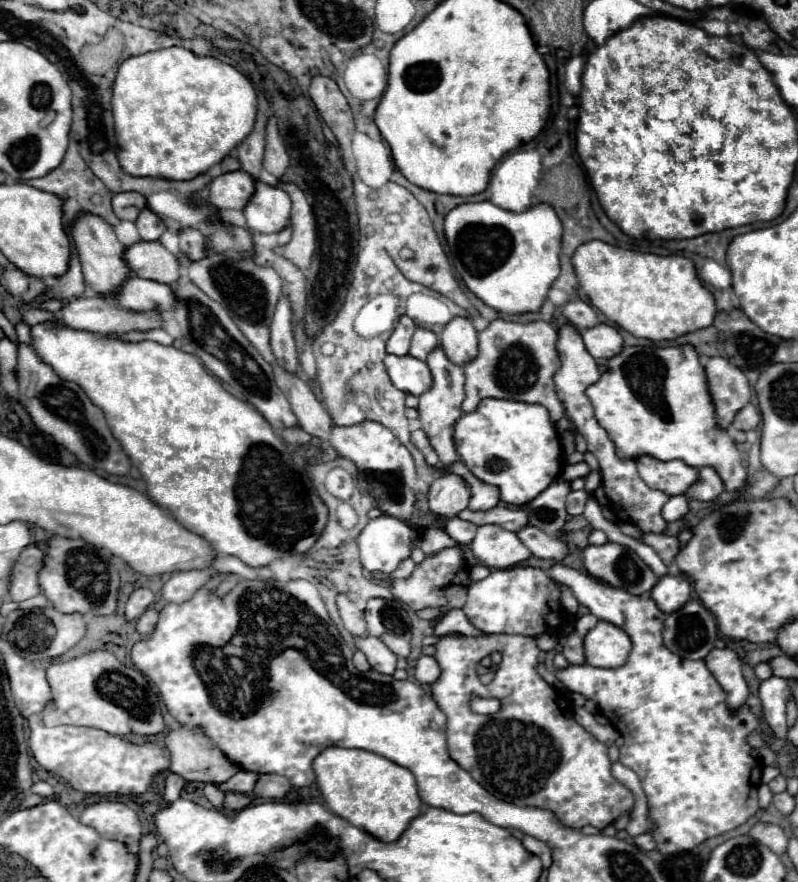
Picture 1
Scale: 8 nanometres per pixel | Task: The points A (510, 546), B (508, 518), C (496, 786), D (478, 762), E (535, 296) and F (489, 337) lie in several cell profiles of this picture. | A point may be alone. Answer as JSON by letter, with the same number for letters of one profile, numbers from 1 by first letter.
{"A":1,"B":2,"C":3,"D":3,"E":4,"F":5}

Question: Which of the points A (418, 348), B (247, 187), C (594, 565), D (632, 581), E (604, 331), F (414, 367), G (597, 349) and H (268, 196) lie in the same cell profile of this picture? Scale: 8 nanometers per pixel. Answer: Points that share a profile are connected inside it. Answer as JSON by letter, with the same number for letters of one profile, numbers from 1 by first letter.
{"A":1,"B":2,"C":3,"D":3,"E":4,"F":5,"G":4,"H":6}

